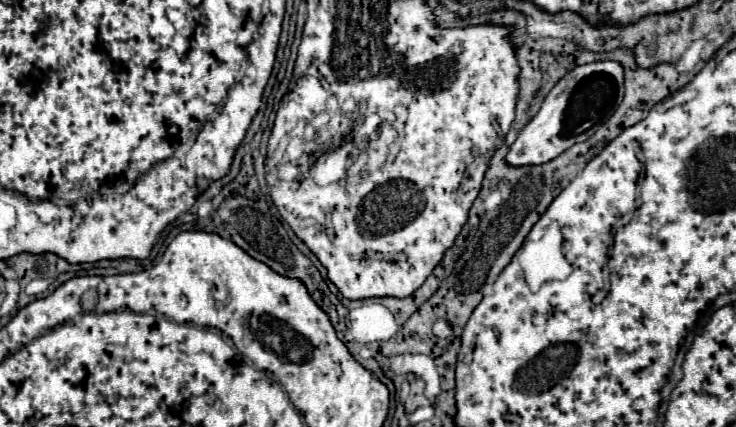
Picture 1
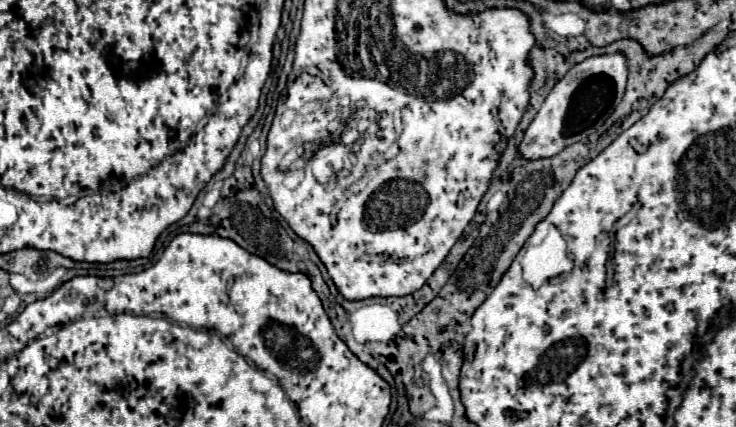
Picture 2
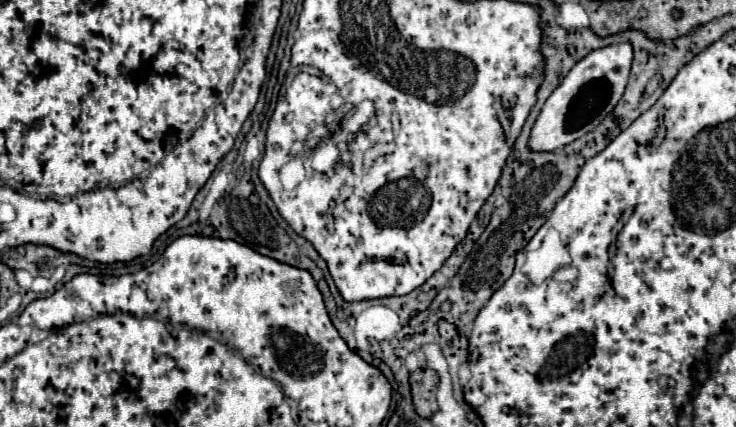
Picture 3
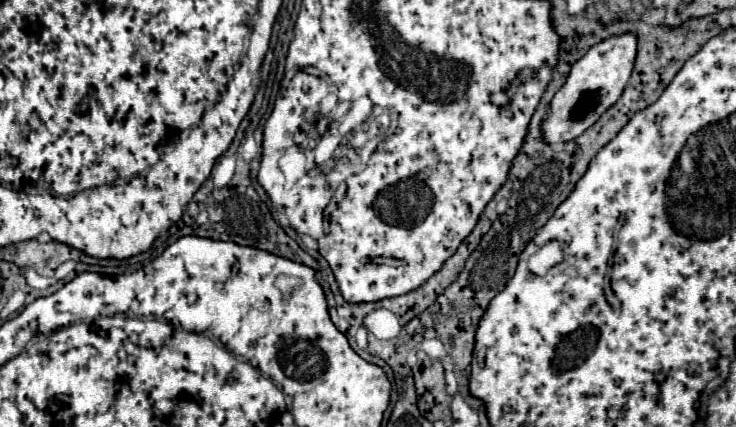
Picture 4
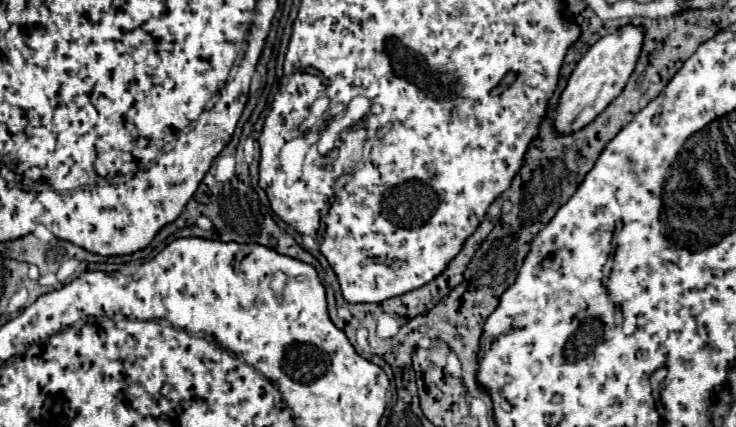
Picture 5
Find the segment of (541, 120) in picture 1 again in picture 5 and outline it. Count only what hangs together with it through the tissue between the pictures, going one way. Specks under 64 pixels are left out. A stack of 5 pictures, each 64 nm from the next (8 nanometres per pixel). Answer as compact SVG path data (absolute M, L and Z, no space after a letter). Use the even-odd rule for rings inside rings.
M622 26L612 34L606 34L604 38L600 38L584 56L582 60L576 64L566 90L560 96L560 106L556 110L556 130L560 134L568 134L568 132L576 132L580 128L584 128L586 124L590 124L622 90L624 84L628 82L640 50L642 50L642 42L644 42L644 28L642 26Z

